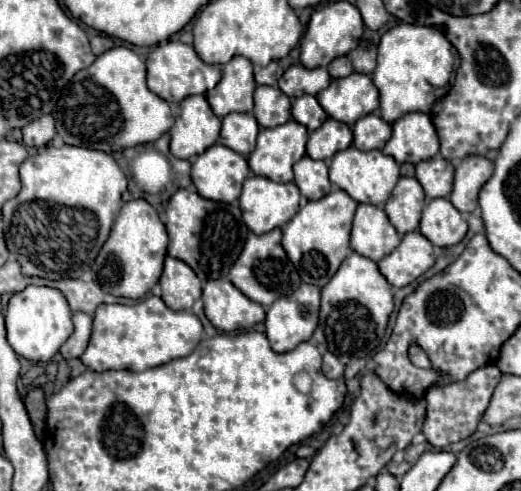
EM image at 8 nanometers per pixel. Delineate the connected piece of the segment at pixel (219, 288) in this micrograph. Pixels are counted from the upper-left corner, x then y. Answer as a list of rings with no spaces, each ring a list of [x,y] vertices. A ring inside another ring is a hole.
[[[207,281],[203,287],[207,319],[221,331],[251,329],[265,319],[265,307],[247,299],[231,281]]]

